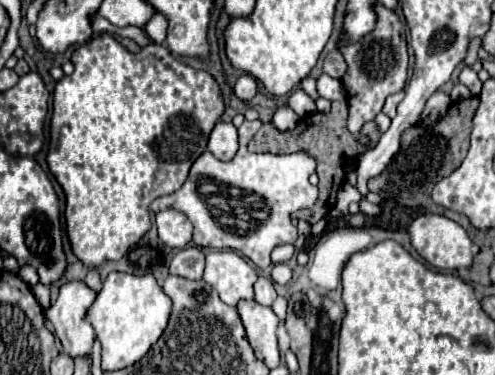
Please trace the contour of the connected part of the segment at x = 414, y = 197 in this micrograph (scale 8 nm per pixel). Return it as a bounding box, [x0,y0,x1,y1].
[369,96,479,214]

